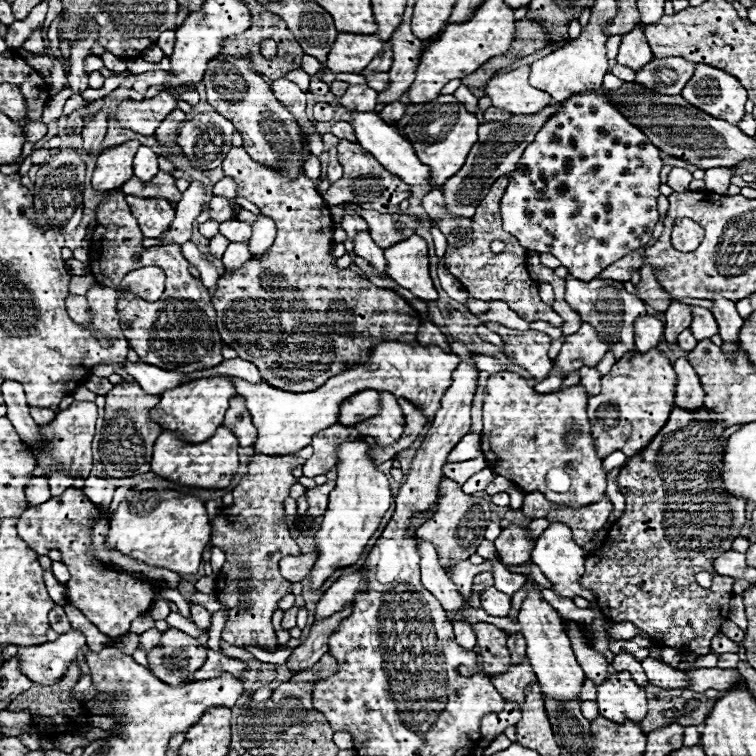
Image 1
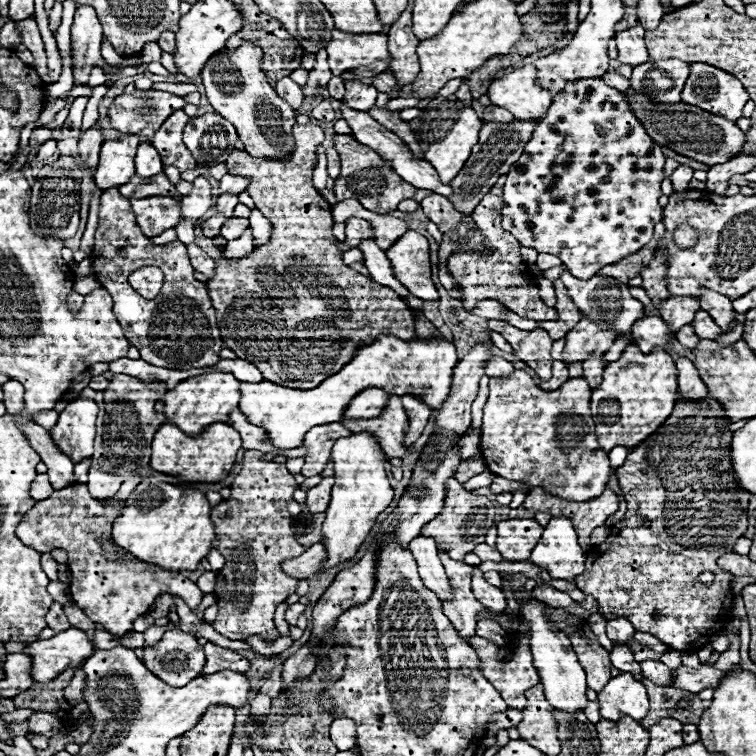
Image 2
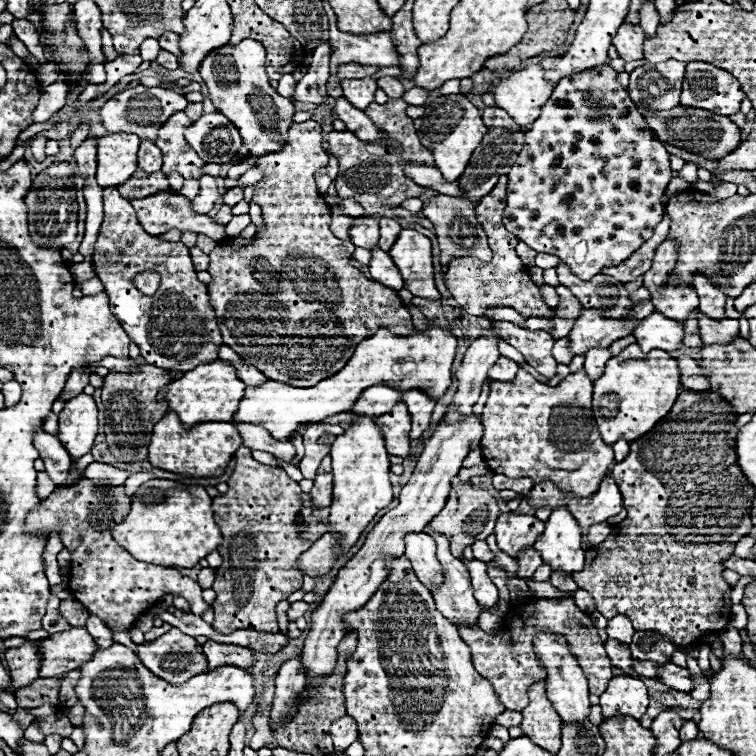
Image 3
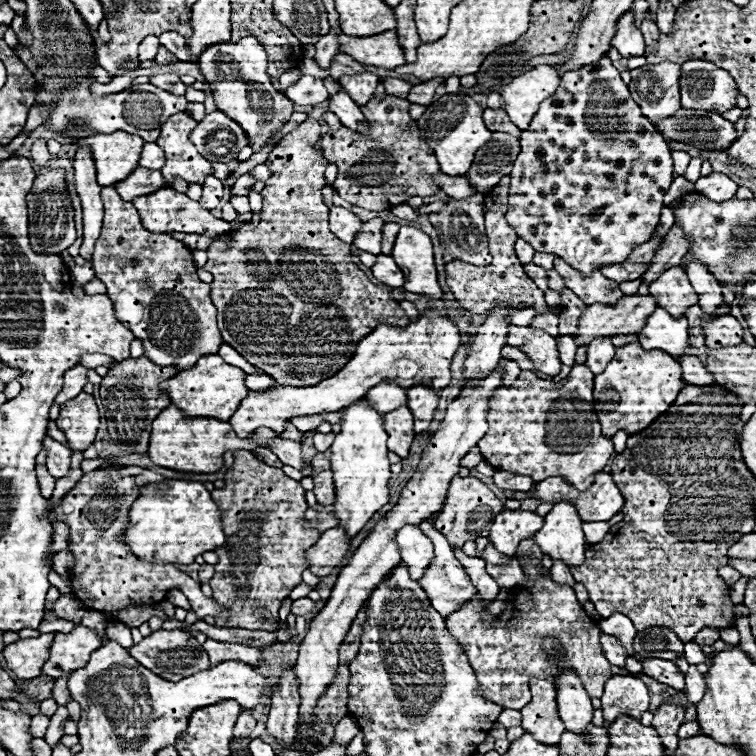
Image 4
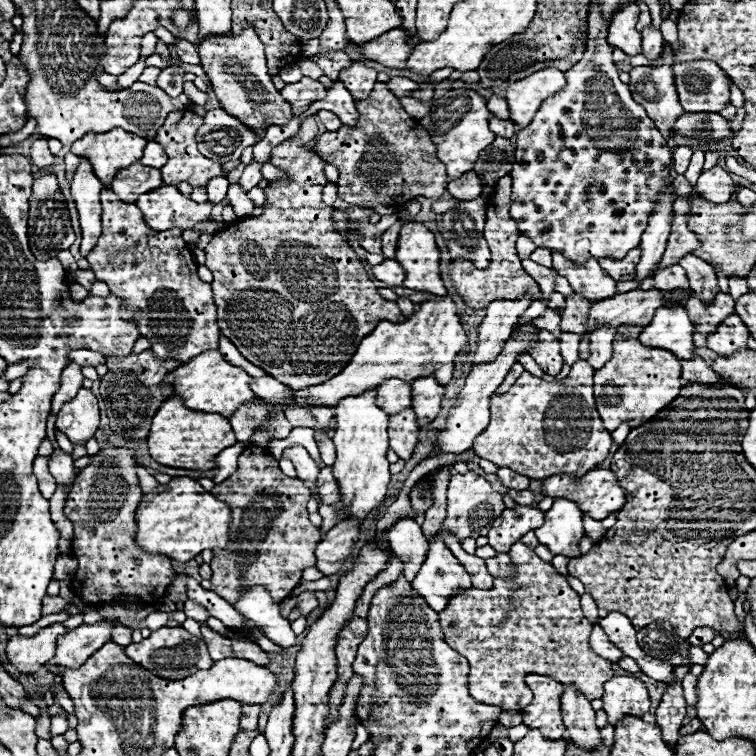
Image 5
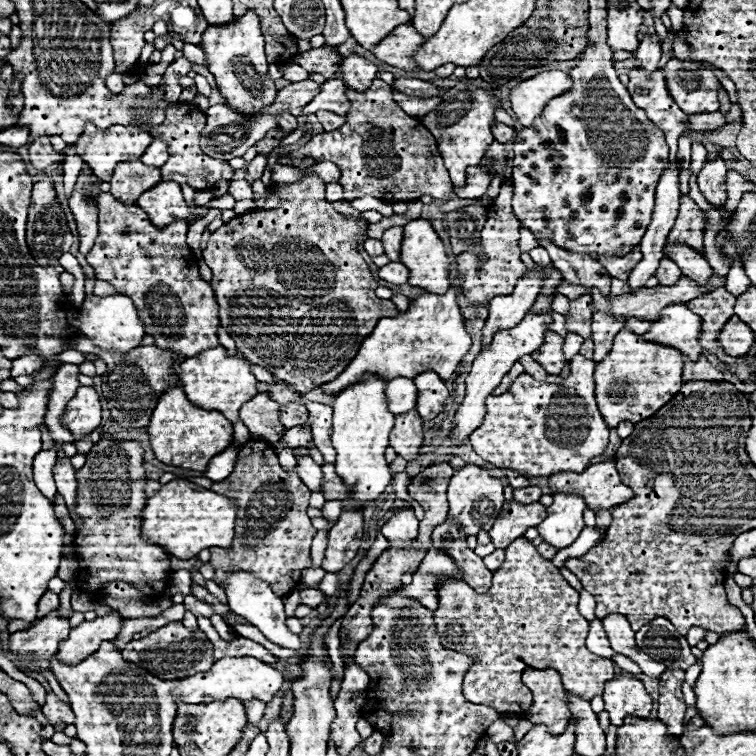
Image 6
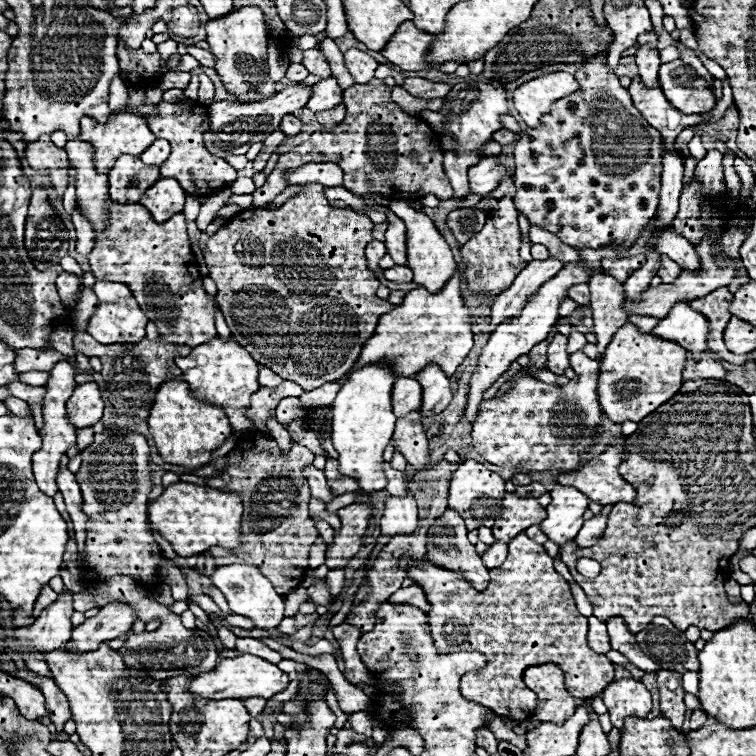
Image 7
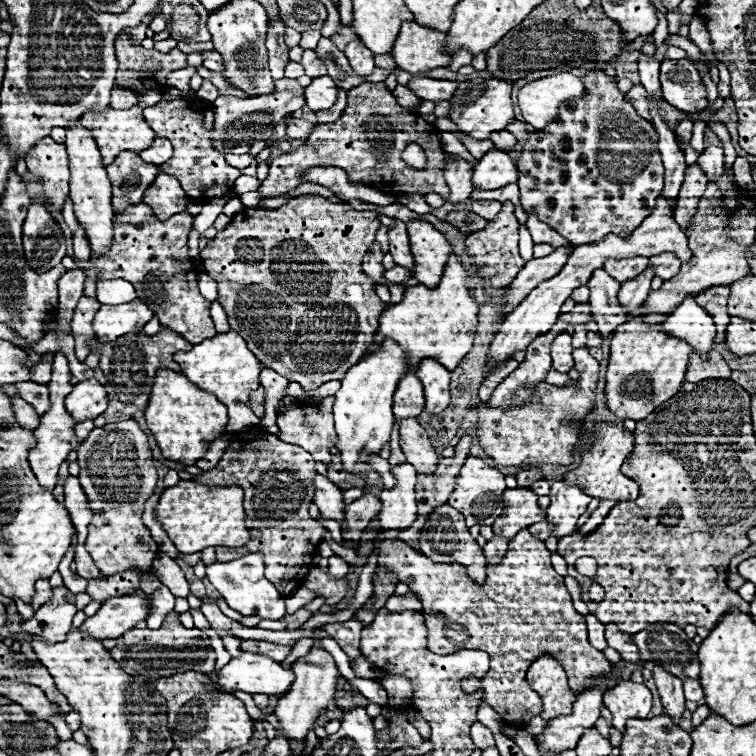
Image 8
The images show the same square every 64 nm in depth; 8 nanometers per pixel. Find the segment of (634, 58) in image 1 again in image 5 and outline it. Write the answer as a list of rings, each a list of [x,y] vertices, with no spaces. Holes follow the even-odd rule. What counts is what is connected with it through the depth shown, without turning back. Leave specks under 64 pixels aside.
[[[636,2],[624,4],[612,14],[610,28],[608,28],[608,44],[612,48],[624,50],[628,56],[640,54],[642,38],[640,38],[640,32],[636,30],[638,16],[640,16],[640,10]]]

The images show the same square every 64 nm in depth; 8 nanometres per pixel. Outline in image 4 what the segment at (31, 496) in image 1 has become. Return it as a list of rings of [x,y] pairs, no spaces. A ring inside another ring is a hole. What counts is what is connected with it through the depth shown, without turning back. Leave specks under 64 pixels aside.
[[[38,464],[36,466],[36,472],[38,472],[38,482],[40,482],[40,492],[44,498],[50,498],[52,496],[52,490],[56,486],[56,478],[52,478],[46,470],[44,464]]]

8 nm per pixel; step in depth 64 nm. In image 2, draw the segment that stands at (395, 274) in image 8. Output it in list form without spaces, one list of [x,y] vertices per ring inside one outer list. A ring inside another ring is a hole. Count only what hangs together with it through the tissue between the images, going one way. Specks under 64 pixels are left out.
[[[366,240],[366,244],[360,244],[360,250],[364,252],[364,258],[366,258],[364,264],[366,264],[366,268],[368,268],[370,276],[372,276],[372,280],[378,282],[378,284],[384,284],[384,286],[392,288],[398,296],[404,298],[408,292],[406,292],[406,288],[398,282],[398,278],[394,276],[392,264],[390,264],[386,252],[380,250],[374,240]]]

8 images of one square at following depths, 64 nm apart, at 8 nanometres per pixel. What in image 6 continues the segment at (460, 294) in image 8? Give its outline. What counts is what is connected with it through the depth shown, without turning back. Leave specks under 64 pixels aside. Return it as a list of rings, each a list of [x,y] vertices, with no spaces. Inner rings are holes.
[[[450,286],[444,296],[432,296],[428,292],[422,292],[420,296],[410,300],[406,312],[398,312],[392,318],[380,318],[374,332],[364,338],[356,358],[348,364],[348,368],[336,380],[326,382],[320,388],[336,396],[336,392],[348,388],[352,380],[360,380],[360,372],[380,372],[382,376],[388,376],[388,380],[392,380],[396,376],[414,378],[420,372],[434,370],[440,372],[440,378],[450,380],[470,346],[472,340],[466,332],[464,316],[456,300],[456,288]]]

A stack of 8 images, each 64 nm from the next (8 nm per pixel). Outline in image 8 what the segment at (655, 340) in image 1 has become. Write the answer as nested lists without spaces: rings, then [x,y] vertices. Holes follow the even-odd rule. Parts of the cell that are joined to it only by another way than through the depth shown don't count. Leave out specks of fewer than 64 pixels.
[[[686,296],[684,302],[666,318],[664,330],[688,340],[694,352],[710,352],[716,338],[716,324],[712,316],[696,304],[694,296]]]

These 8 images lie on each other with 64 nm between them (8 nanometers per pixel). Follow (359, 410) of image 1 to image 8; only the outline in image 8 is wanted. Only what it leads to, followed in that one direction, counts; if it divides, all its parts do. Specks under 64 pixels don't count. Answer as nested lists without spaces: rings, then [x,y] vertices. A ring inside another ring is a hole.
[[[410,372],[400,380],[400,388],[394,396],[394,416],[396,420],[418,416],[424,410],[424,388],[422,382]]]

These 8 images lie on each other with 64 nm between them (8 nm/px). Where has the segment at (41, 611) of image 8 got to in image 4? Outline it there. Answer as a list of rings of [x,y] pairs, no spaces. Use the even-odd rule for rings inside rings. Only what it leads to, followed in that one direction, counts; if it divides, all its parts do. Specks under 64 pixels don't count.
[[[56,632],[40,634],[38,638],[24,638],[14,644],[8,644],[4,648],[4,658],[8,662],[8,668],[20,678],[20,680],[32,680],[40,676],[40,670],[44,662],[50,656],[50,646]]]

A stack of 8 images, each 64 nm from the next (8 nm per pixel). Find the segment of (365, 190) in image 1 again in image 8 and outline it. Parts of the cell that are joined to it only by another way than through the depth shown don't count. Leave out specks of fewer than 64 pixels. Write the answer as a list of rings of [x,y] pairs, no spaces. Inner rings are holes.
[[[364,82],[348,90],[348,106],[336,122],[318,124],[302,146],[272,160],[270,174],[260,184],[260,194],[262,198],[286,194],[304,182],[302,174],[312,166],[338,166],[348,172],[348,178],[352,182],[366,184],[384,194],[436,192],[442,198],[448,198],[450,190],[442,174],[442,164],[444,150],[436,126],[426,122],[420,114],[408,112],[404,106],[400,106],[392,92],[386,90],[384,82]],[[412,142],[420,144],[426,152],[428,166],[424,170],[408,168],[402,162],[402,150]]]

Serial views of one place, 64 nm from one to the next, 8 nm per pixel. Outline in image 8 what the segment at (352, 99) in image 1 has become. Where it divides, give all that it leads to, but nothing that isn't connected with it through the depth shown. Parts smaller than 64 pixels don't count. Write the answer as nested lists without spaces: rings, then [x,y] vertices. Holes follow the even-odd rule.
[[[360,40],[348,42],[344,48],[344,54],[350,60],[350,66],[356,74],[368,76],[374,70],[374,54]]]

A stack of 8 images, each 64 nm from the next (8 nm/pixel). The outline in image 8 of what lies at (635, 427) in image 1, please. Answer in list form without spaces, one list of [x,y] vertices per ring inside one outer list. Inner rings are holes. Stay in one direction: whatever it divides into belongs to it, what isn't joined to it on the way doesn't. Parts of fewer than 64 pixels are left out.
[[[644,316],[624,322],[610,342],[610,358],[606,372],[608,408],[622,420],[644,420],[662,402],[672,398],[684,384],[688,358],[694,352],[690,344],[662,330],[662,324],[646,324]]]

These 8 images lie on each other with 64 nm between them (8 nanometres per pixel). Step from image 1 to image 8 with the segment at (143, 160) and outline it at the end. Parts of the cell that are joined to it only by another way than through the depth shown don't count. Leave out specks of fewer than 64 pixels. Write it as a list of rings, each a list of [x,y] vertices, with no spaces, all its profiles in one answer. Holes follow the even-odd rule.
[[[156,138],[150,148],[146,148],[144,152],[140,152],[140,156],[142,156],[144,162],[160,166],[160,164],[164,164],[164,162],[170,160],[170,156],[172,156],[172,144],[170,144],[168,138]]]

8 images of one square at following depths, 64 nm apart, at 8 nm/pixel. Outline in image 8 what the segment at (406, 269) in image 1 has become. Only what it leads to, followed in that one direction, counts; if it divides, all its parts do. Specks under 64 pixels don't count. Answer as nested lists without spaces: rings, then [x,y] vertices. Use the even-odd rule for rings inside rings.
[[[412,220],[408,222],[410,248],[414,254],[414,278],[428,288],[436,288],[440,282],[444,264],[452,252],[450,242],[432,224]]]

